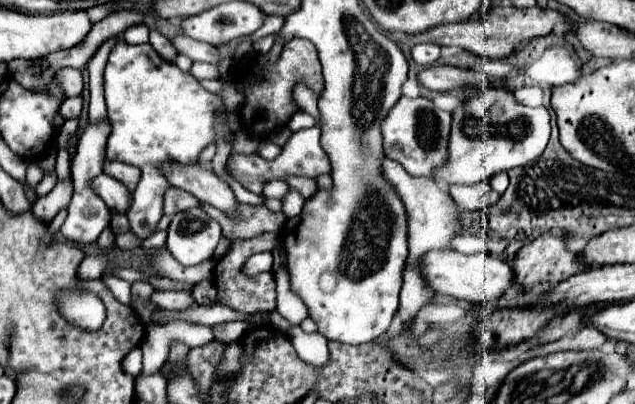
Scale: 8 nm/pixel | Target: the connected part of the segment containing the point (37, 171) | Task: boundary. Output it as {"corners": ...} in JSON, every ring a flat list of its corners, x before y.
{"corners":[[37,163,29,164,26,172,26,183,28,183,30,187,36,187,42,177,44,177,44,171,40,166]]}

